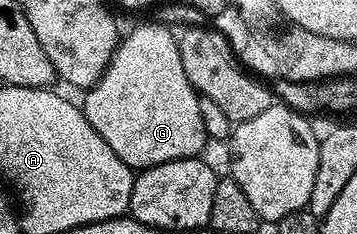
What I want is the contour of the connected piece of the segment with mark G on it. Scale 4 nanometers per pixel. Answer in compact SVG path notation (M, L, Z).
M150 21L136 28L127 39L125 36L114 50L102 78L85 95L86 100L81 100L80 106L92 129L108 141L108 149L112 149L112 153L116 153L116 157L131 169L155 167L177 159L193 159L201 156L208 144L204 120L200 117L199 94L184 74L178 40L169 26Z

